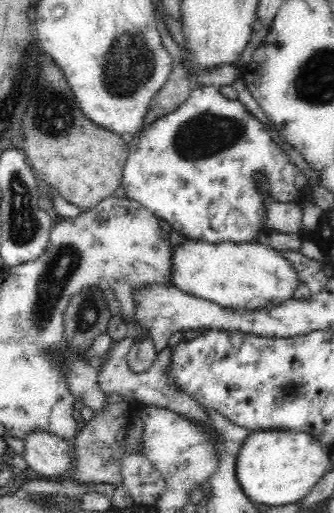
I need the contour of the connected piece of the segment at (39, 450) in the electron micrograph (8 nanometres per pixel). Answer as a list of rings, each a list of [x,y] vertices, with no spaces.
[[[35,430],[24,438],[24,442],[24,457],[30,473],[57,482],[69,478],[74,460],[70,441]]]

